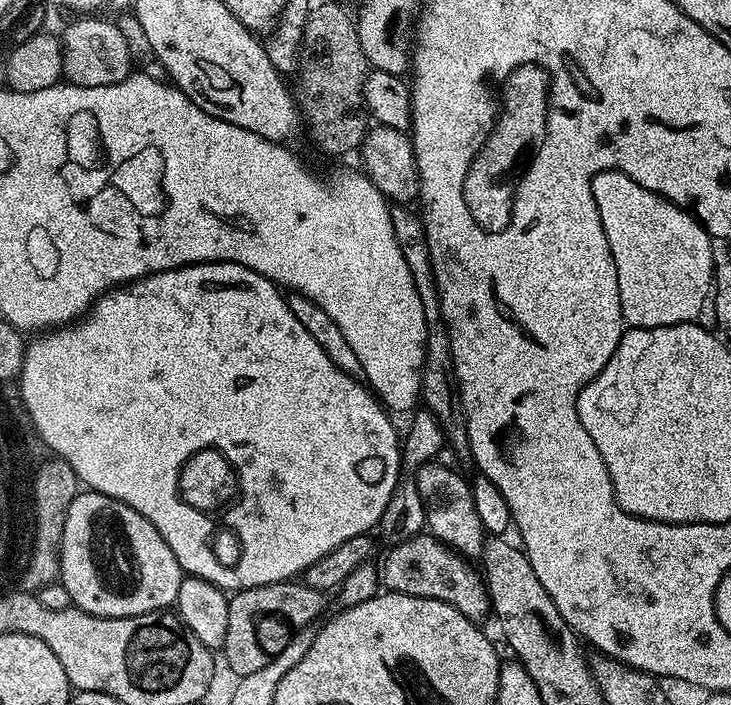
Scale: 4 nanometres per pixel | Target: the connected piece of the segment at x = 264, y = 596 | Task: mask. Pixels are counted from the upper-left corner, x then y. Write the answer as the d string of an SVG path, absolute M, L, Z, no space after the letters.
M292 580L244 588L241 592L231 593L228 601L230 619L226 630L226 642L222 649L225 662L236 671L237 677L254 674L254 670L262 670L262 666L266 666L270 656L269 653L264 653L264 648L256 637L256 619L259 616L281 616L286 623L292 624L293 629L307 628L325 615L324 600L326 600L325 593L314 590L303 582Z

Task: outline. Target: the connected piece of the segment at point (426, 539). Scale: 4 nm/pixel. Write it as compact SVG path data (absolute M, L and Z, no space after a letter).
M431 534L412 536L409 540L401 540L393 543L389 548L392 549L389 550L384 564L382 563L382 584L387 591L446 602L450 606L454 606L454 610L466 614L466 618L477 622L483 621L482 618L484 615L489 615L490 601L488 590L484 587L481 573L477 569L475 572L471 568L473 565L467 559L456 551L451 550L451 548L436 539L436 537Z

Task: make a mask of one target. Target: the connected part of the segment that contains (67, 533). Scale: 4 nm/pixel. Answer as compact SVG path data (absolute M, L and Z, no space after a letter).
M91 490L77 492L74 502L70 502L70 510L66 514L66 526L62 530L59 579L59 583L64 584L66 590L70 590L70 598L75 607L95 616L137 616L138 614L146 614L157 610L168 610L175 605L178 598L178 586L183 582L184 577L185 573L181 569L178 558L174 558L174 550L170 550L170 546L166 546L162 534L158 534L158 530L154 530L152 523L146 518L142 518L142 514L138 514L138 510L134 510L109 496L103 496L100 492Z

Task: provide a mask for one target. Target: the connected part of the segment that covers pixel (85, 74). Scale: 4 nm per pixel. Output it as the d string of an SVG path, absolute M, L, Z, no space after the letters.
M76 18L76 21L62 32L64 45L63 79L70 84L83 88L120 84L128 76L133 75L134 67L130 49L122 30L112 20L96 20L100 18Z

